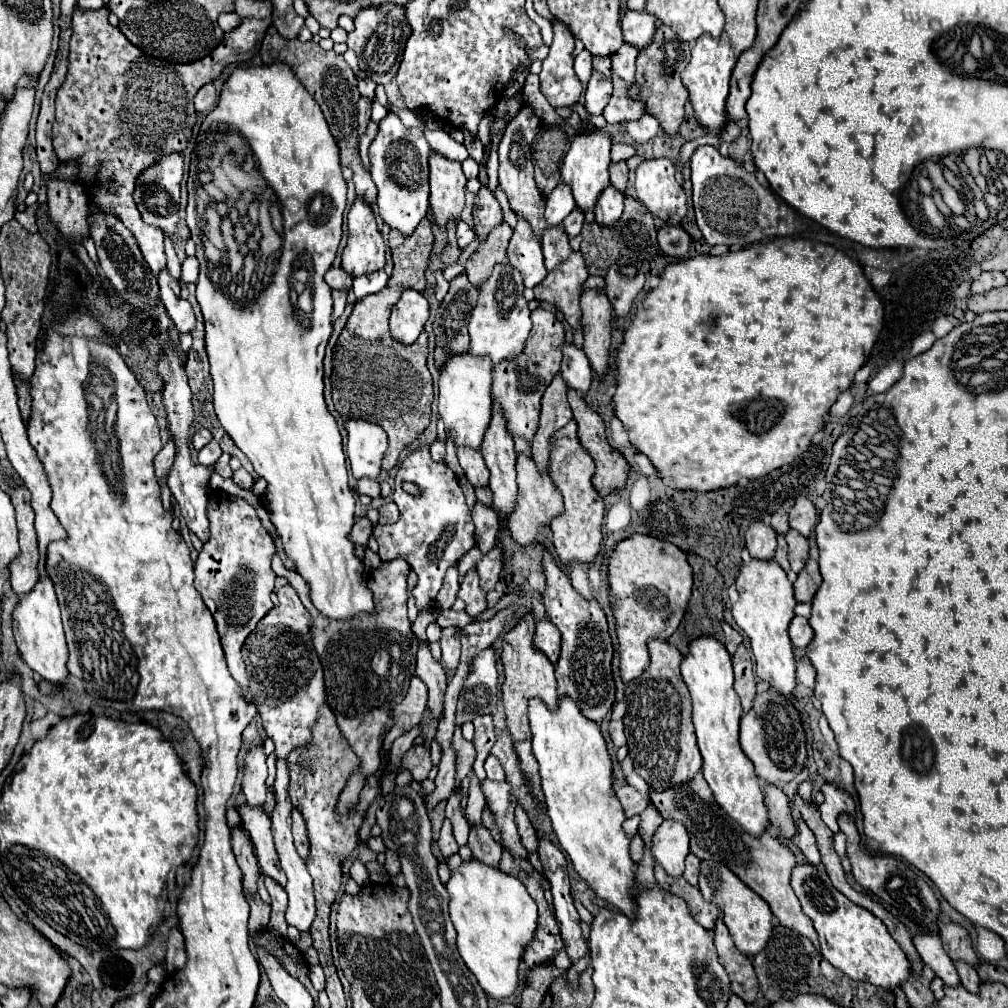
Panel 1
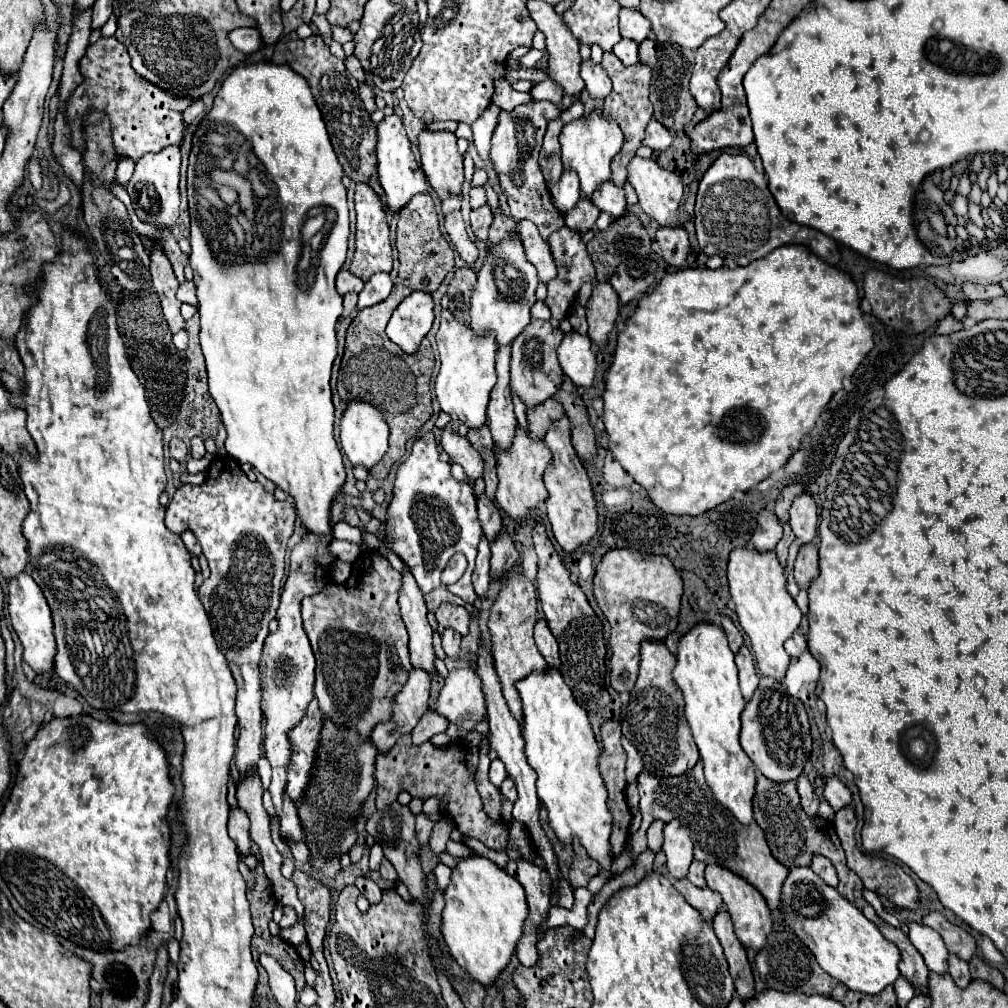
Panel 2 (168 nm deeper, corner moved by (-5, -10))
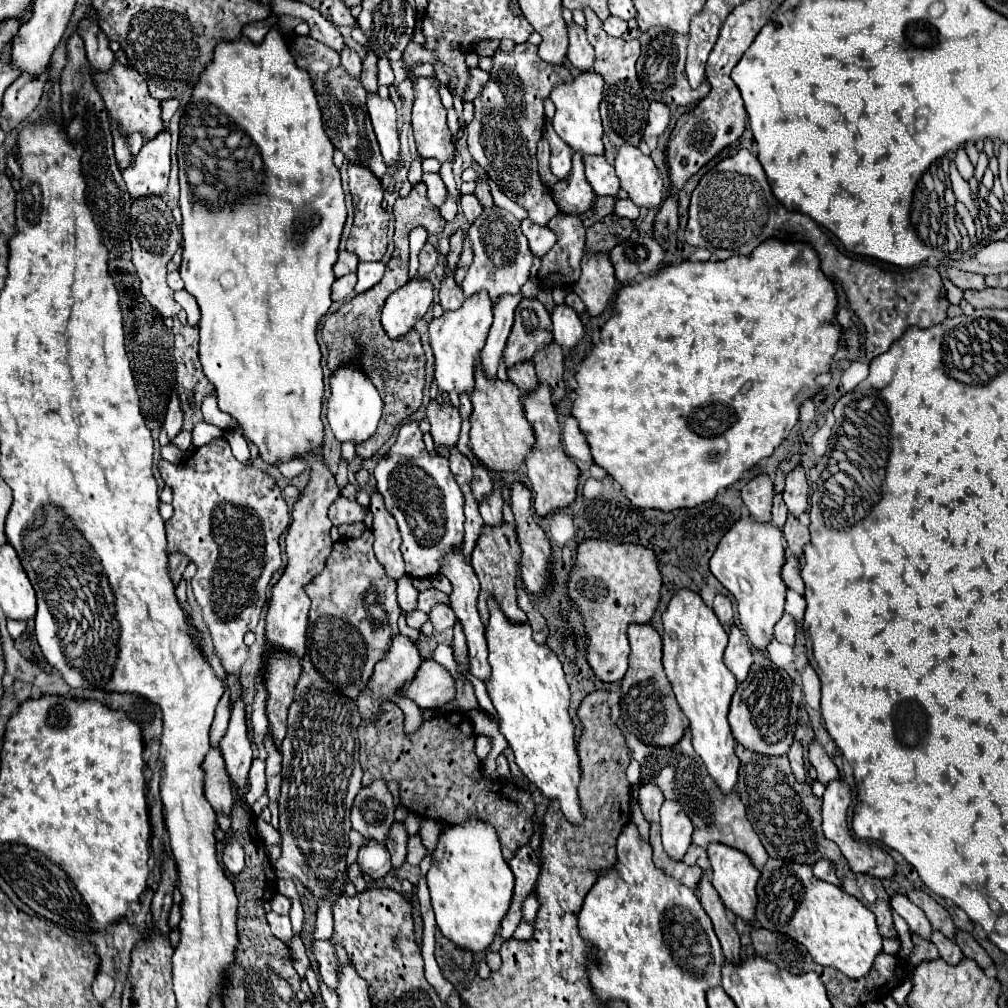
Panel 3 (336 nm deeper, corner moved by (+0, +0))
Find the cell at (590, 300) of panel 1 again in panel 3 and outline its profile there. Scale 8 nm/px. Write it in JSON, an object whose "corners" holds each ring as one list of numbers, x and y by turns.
{"corners":[[584,254,582,274,574,284,574,292,586,304,590,316,598,316,616,290,614,268,610,266,608,254]]}

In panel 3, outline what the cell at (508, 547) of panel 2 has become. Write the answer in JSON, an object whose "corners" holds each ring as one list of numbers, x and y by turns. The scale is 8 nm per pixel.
{"corners":[[494,490,490,494,490,498,480,502,480,514,482,514,486,526,500,526,502,524,502,520,504,520,502,518,502,504,504,504,504,500,498,490]]}

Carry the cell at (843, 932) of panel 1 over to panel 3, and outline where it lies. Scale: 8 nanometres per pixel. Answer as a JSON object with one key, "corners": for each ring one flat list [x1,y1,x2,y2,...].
{"corners":[[768,860,756,892,756,920,760,926,792,936,822,966,836,968,848,978,864,978,872,970,876,956,882,954,882,936,874,912,840,886,814,878,812,866]]}

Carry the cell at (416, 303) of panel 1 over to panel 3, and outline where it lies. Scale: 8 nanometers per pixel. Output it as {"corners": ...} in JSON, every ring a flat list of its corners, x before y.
{"corners":[[410,280,392,292,382,308,382,326,392,340,406,336,432,306,432,284,428,280]]}

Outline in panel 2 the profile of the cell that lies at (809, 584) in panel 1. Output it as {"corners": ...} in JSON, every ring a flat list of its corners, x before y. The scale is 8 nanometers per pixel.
{"corners":[[803,544,799,548,797,560,795,560,795,582,801,590,807,590,811,580,819,574,819,556,815,544]]}

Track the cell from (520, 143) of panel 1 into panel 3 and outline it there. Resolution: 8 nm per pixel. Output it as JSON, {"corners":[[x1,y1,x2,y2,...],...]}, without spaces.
{"corners":[[530,42,518,44,512,54,496,50,492,58,492,80,472,102,476,114,472,124,466,126,468,150,472,158,488,172,490,180,494,180,508,198,512,198,528,212,530,220,546,226,548,220,558,214,558,206,552,200,550,188,542,184,536,162,536,144,542,138,546,120,544,100,550,96,552,88,572,80,574,76,564,66,544,62,538,56,538,46]]}

